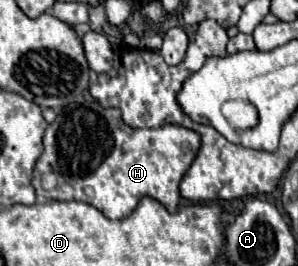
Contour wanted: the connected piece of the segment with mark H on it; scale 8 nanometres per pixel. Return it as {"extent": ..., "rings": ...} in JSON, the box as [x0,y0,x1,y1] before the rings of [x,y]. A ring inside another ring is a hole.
{"extent":[32,103,200,219],"rings":[[[76,103],[74,107],[66,107],[54,123],[50,123],[44,131],[44,151],[34,165],[32,185],[38,195],[56,199],[56,201],[82,201],[94,205],[108,219],[124,219],[128,217],[142,197],[152,197],[160,201],[170,213],[178,211],[180,205],[180,181],[184,173],[190,169],[196,153],[200,149],[200,133],[180,127],[180,125],[164,125],[158,129],[130,129],[122,123],[118,109],[104,109],[100,103]],[[52,171],[58,177],[58,187],[52,191],[44,191],[40,187],[40,177]]]}

